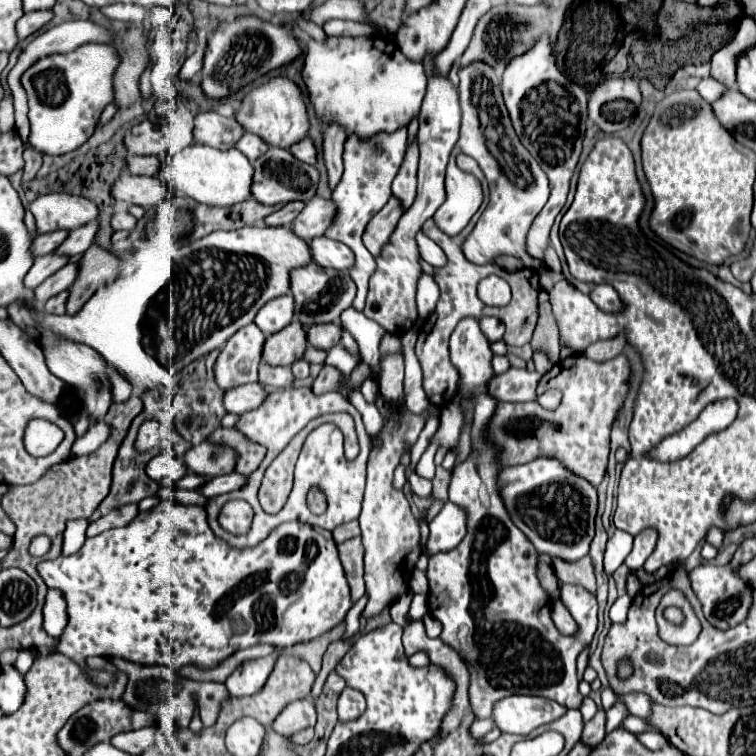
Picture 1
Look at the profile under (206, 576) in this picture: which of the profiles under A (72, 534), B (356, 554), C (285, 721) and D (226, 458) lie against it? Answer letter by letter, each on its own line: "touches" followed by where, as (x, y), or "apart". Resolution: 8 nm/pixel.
A: touches (76, 550)
B: touches (344, 573)
C: apart
D: apart

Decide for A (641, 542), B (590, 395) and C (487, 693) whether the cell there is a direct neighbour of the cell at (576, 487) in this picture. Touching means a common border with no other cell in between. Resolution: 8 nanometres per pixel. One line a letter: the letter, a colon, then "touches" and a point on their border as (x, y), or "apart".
A: apart
B: touches (556, 461)
C: touches (509, 515)

